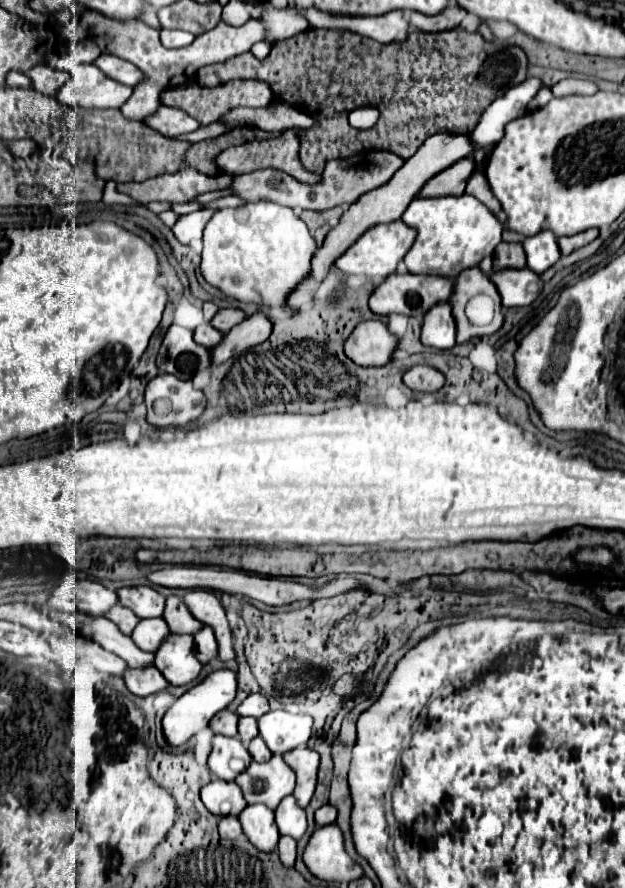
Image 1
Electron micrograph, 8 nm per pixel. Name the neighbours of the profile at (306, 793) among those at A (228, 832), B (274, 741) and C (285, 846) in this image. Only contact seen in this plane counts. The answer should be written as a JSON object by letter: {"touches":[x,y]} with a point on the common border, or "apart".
{"A":"apart","B":{"touches":[293,748]},"C":"apart"}

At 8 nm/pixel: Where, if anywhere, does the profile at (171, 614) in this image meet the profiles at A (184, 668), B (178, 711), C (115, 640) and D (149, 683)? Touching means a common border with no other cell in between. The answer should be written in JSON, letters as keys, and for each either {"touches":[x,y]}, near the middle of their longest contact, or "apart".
{"A":{"touches":[180,634]},"B":"apart","C":"apart","D":"apart"}

